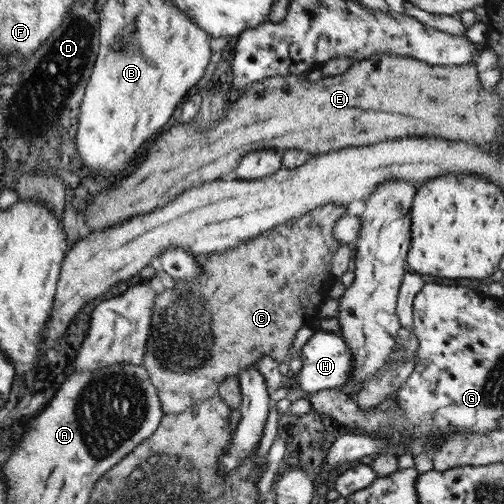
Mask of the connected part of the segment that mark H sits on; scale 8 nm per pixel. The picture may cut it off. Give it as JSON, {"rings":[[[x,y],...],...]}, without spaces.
{"rings":[[[313,329],[312,335],[300,348],[300,351],[301,370],[298,374],[298,383],[306,392],[305,398],[323,389],[339,387],[349,380],[350,372],[354,367],[354,360],[352,354],[348,351],[347,343],[339,332]]]}

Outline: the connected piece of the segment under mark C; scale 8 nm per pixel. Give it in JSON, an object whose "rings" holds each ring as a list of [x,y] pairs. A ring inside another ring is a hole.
{"rings":[[[324,204],[323,206],[310,210],[307,214],[302,214],[299,218],[288,220],[286,223],[275,225],[265,233],[261,233],[252,239],[247,239],[238,244],[232,250],[222,251],[221,254],[210,254],[209,256],[200,256],[200,274],[191,280],[174,280],[175,285],[172,288],[163,289],[159,294],[155,294],[155,302],[152,308],[150,327],[147,340],[145,341],[144,353],[141,365],[145,367],[148,379],[155,387],[158,393],[160,409],[164,415],[177,414],[183,412],[187,407],[193,407],[202,400],[214,397],[218,390],[218,384],[226,379],[226,376],[238,376],[238,372],[256,364],[259,355],[270,356],[273,360],[288,363],[290,360],[289,348],[297,330],[301,326],[311,325],[315,318],[319,306],[329,297],[330,288],[337,281],[337,278],[330,273],[331,256],[340,244],[332,235],[332,226],[334,222],[345,214],[345,204]]]}

